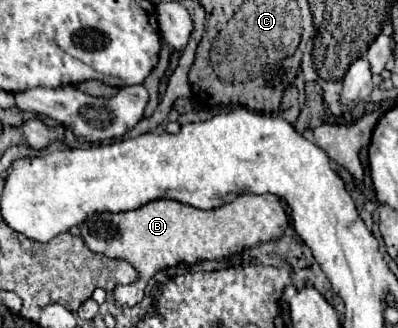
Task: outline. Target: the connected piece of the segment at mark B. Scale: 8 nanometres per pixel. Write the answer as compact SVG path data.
M242 194L234 202L216 210L198 210L176 200L154 200L128 212L94 214L80 226L80 230L86 246L92 252L108 258L122 258L138 270L140 280L136 284L117 285L114 288L116 304L124 308L136 306L142 300L146 282L160 270L172 268L178 262L196 264L200 260L220 260L238 254L244 248L260 242L278 240L286 226L288 216L274 194Z

